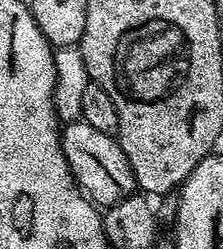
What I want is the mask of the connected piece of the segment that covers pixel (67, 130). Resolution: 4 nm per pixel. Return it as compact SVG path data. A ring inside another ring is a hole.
M82 121L70 123L62 130L61 148L67 157L73 180L94 204L108 209L119 201L128 199L138 190L135 173L114 136L101 133Z

